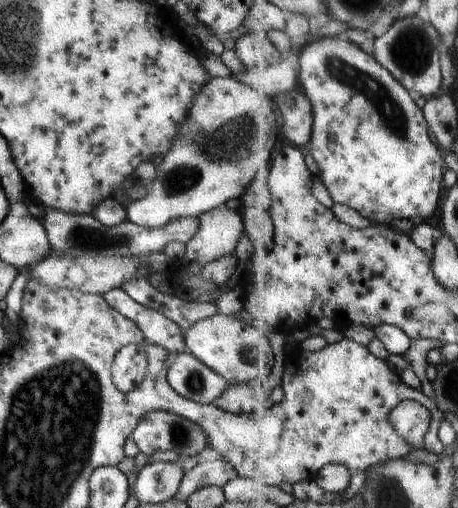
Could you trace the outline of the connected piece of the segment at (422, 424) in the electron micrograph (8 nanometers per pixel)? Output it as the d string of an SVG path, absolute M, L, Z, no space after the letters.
M406 400L392 412L397 430L406 436L418 450L425 450L422 442L432 423L431 411L422 403Z

